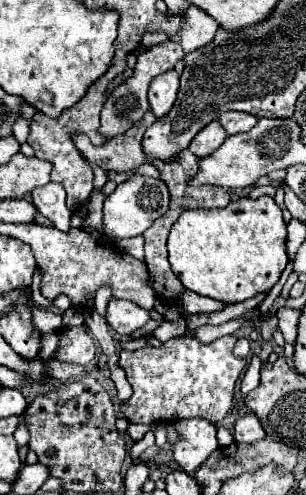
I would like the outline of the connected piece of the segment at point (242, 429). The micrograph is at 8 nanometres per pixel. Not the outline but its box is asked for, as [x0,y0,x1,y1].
[234,414,266,444]

